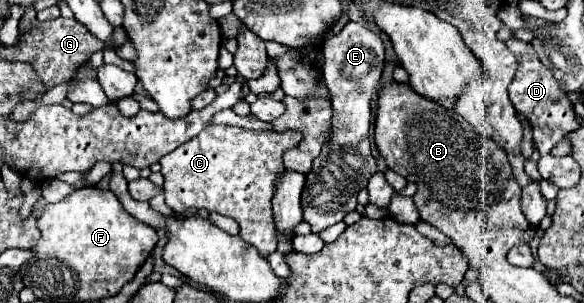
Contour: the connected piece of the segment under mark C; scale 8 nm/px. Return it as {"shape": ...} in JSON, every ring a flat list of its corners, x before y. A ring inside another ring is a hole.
{"shape":[[209,124,201,130,195,138,187,140,171,154,161,158,161,174,165,176,165,202,175,212,185,212,189,208,207,208,209,212,217,212,223,216,233,218,241,228,241,238,253,244,259,254,267,256,277,250,275,238,275,224,271,212,271,198,275,190,275,178,283,172,283,154,301,142,299,130,287,132,253,132,239,126,223,126,223,124]]}

